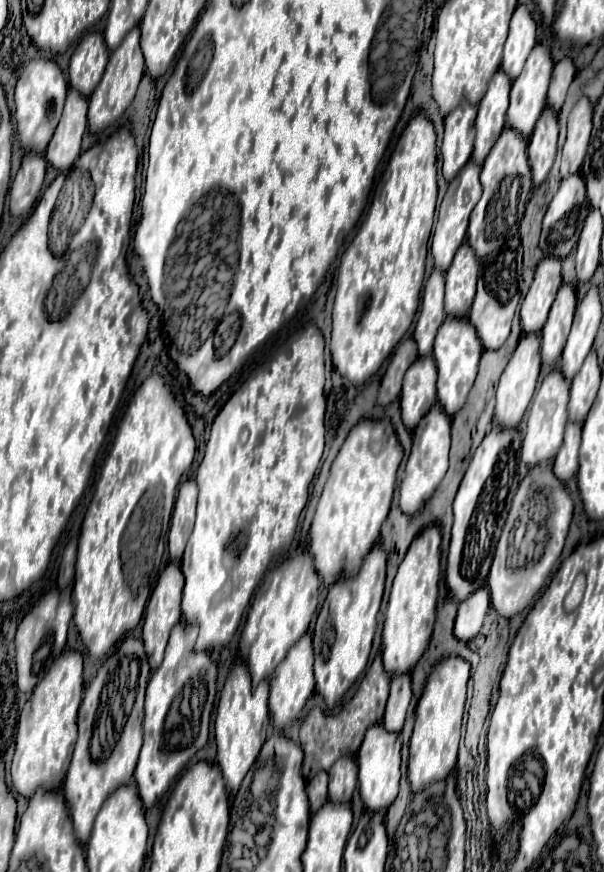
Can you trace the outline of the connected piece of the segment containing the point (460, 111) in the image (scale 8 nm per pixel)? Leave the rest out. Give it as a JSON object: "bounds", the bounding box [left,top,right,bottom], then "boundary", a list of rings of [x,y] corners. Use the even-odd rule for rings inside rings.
{"bounds":[442,101,476,183],"boundary":[[[462,101],[446,119],[446,131],[442,139],[442,175],[450,183],[462,167],[468,163],[474,143],[474,121],[476,121],[476,107],[468,101]]]}

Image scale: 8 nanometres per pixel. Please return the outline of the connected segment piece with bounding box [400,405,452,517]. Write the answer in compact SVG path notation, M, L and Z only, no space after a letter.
M434 405L430 409L430 413L420 421L420 425L414 431L414 447L412 447L412 455L408 459L406 465L406 473L400 485L400 509L408 515L414 517L424 503L434 495L434 491L438 489L440 481L444 479L446 471L448 471L448 451L450 451L450 417L438 407Z

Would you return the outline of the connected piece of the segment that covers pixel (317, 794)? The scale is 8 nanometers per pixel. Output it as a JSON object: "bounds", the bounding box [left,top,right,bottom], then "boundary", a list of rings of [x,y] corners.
{"bounds":[308,771,328,813],"boundary":[[[326,771],[318,773],[308,783],[308,799],[310,799],[310,811],[312,813],[322,809],[322,805],[326,803],[326,799],[328,799],[328,773]]]}

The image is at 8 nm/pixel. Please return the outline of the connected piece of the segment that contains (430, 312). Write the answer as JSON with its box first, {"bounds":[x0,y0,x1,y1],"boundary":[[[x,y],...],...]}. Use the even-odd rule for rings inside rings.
{"bounds":[414,269,446,357],"boundary":[[[434,269],[430,279],[426,281],[420,315],[418,315],[416,329],[414,329],[414,341],[418,343],[420,357],[426,357],[432,353],[436,333],[438,333],[440,325],[444,323],[444,319],[446,319],[446,313],[444,313],[444,273],[440,269]]]}

